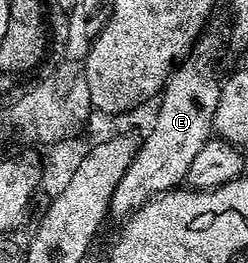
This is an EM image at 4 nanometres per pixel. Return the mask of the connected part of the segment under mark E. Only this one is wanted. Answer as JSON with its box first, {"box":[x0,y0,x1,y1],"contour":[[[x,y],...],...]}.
{"box":[109,31,222,219],"contour":[[[206,31],[198,37],[189,56],[170,73],[159,97],[161,106],[157,109],[157,118],[145,141],[143,137],[138,144],[135,159],[131,167],[127,167],[127,175],[123,175],[119,187],[115,187],[115,195],[109,204],[110,214],[114,218],[124,219],[133,210],[142,209],[158,193],[178,188],[184,182],[187,167],[191,167],[195,155],[199,155],[199,151],[203,151],[205,144],[214,136],[213,120],[221,102],[222,82],[219,77],[217,81],[212,61],[220,51],[220,35]]]}

